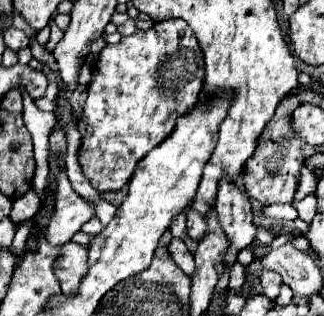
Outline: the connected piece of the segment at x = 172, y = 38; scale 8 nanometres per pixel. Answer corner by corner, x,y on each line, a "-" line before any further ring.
181,19
157,21
151,29
135,31
99,53
79,123
79,163
97,191
121,189
133,167
171,133
179,113
187,113
199,99
205,79
203,51
191,49
193,31
185,25

